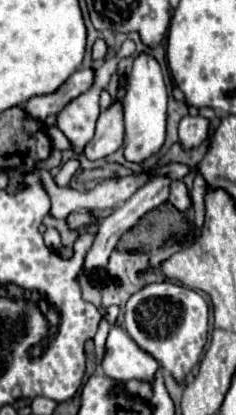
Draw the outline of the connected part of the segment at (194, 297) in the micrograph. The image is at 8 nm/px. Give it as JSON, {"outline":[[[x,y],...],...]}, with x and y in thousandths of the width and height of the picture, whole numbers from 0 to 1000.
{"outline":[[[712,675],[610,689],[559,708],[525,737],[525,776],[551,814],[627,848],[686,892],[720,896],[754,925],[856,858],[886,814],[881,766],[881,735],[839,704]]]}

